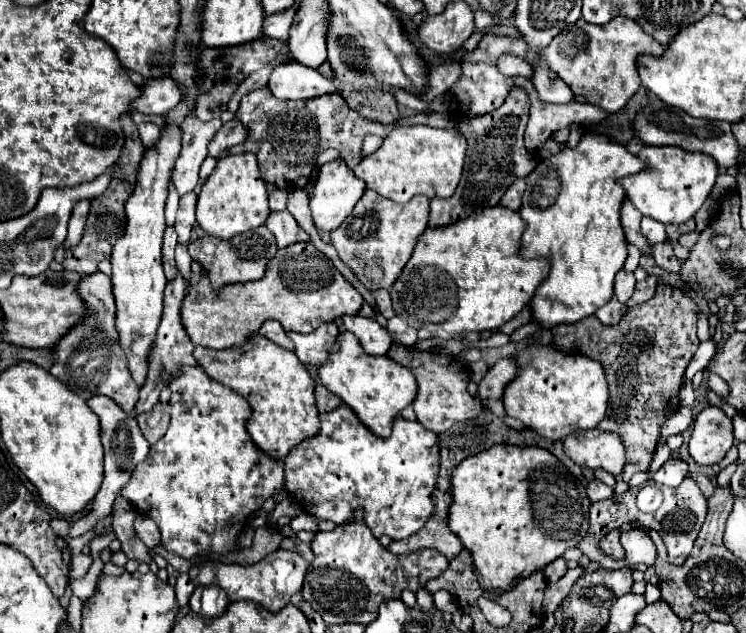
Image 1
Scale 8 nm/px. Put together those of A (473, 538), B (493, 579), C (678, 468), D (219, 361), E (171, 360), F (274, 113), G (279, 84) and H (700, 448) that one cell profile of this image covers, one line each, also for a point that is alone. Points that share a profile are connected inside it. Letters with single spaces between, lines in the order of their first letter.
A B
C
D
E
F
G
H

